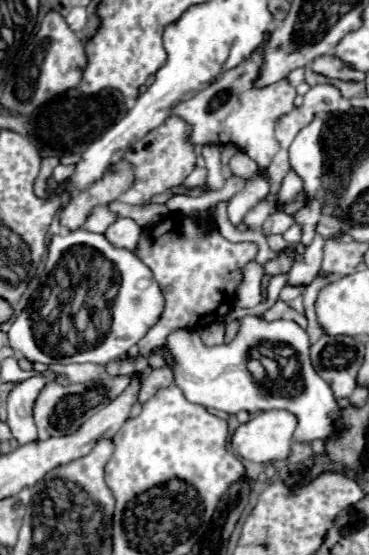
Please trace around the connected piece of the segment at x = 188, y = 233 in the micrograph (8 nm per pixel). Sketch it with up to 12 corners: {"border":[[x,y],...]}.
{"border":[[168,215],[134,251],[166,309],[138,341],[158,353],[172,331],[222,323],[252,241],[214,219]]}

